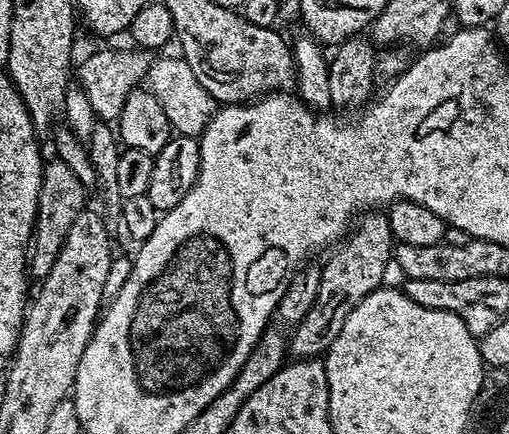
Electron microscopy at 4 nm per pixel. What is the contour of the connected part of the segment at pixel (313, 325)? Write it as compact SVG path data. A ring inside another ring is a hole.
M366 212L353 223L349 233L329 251L330 259L321 263L320 292L316 292L316 304L308 311L308 316L293 327L288 338L291 359L318 358L329 351L336 336L340 336L340 328L344 328L344 320L348 320L348 312L352 312L364 296L382 286L384 267L388 265L395 245L394 233L385 213Z

